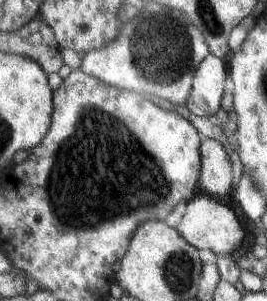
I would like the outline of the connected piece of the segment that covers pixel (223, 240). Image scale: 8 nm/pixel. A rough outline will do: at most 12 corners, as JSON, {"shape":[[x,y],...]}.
{"shape":[[198,193],[176,230],[217,256],[243,245],[245,231],[221,199]]}

